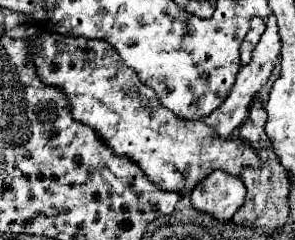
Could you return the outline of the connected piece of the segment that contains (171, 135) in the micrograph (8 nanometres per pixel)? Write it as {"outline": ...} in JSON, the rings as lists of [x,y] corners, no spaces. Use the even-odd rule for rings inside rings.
{"outline":[[[41,31],[29,51],[29,59],[45,85],[59,87],[67,95],[75,121],[89,125],[115,155],[129,157],[163,191],[189,195],[217,169],[239,177],[243,167],[261,167],[257,151],[241,137],[217,137],[215,129],[203,121],[181,119],[165,109],[155,91],[121,61],[107,41],[57,37],[57,33]]]}

